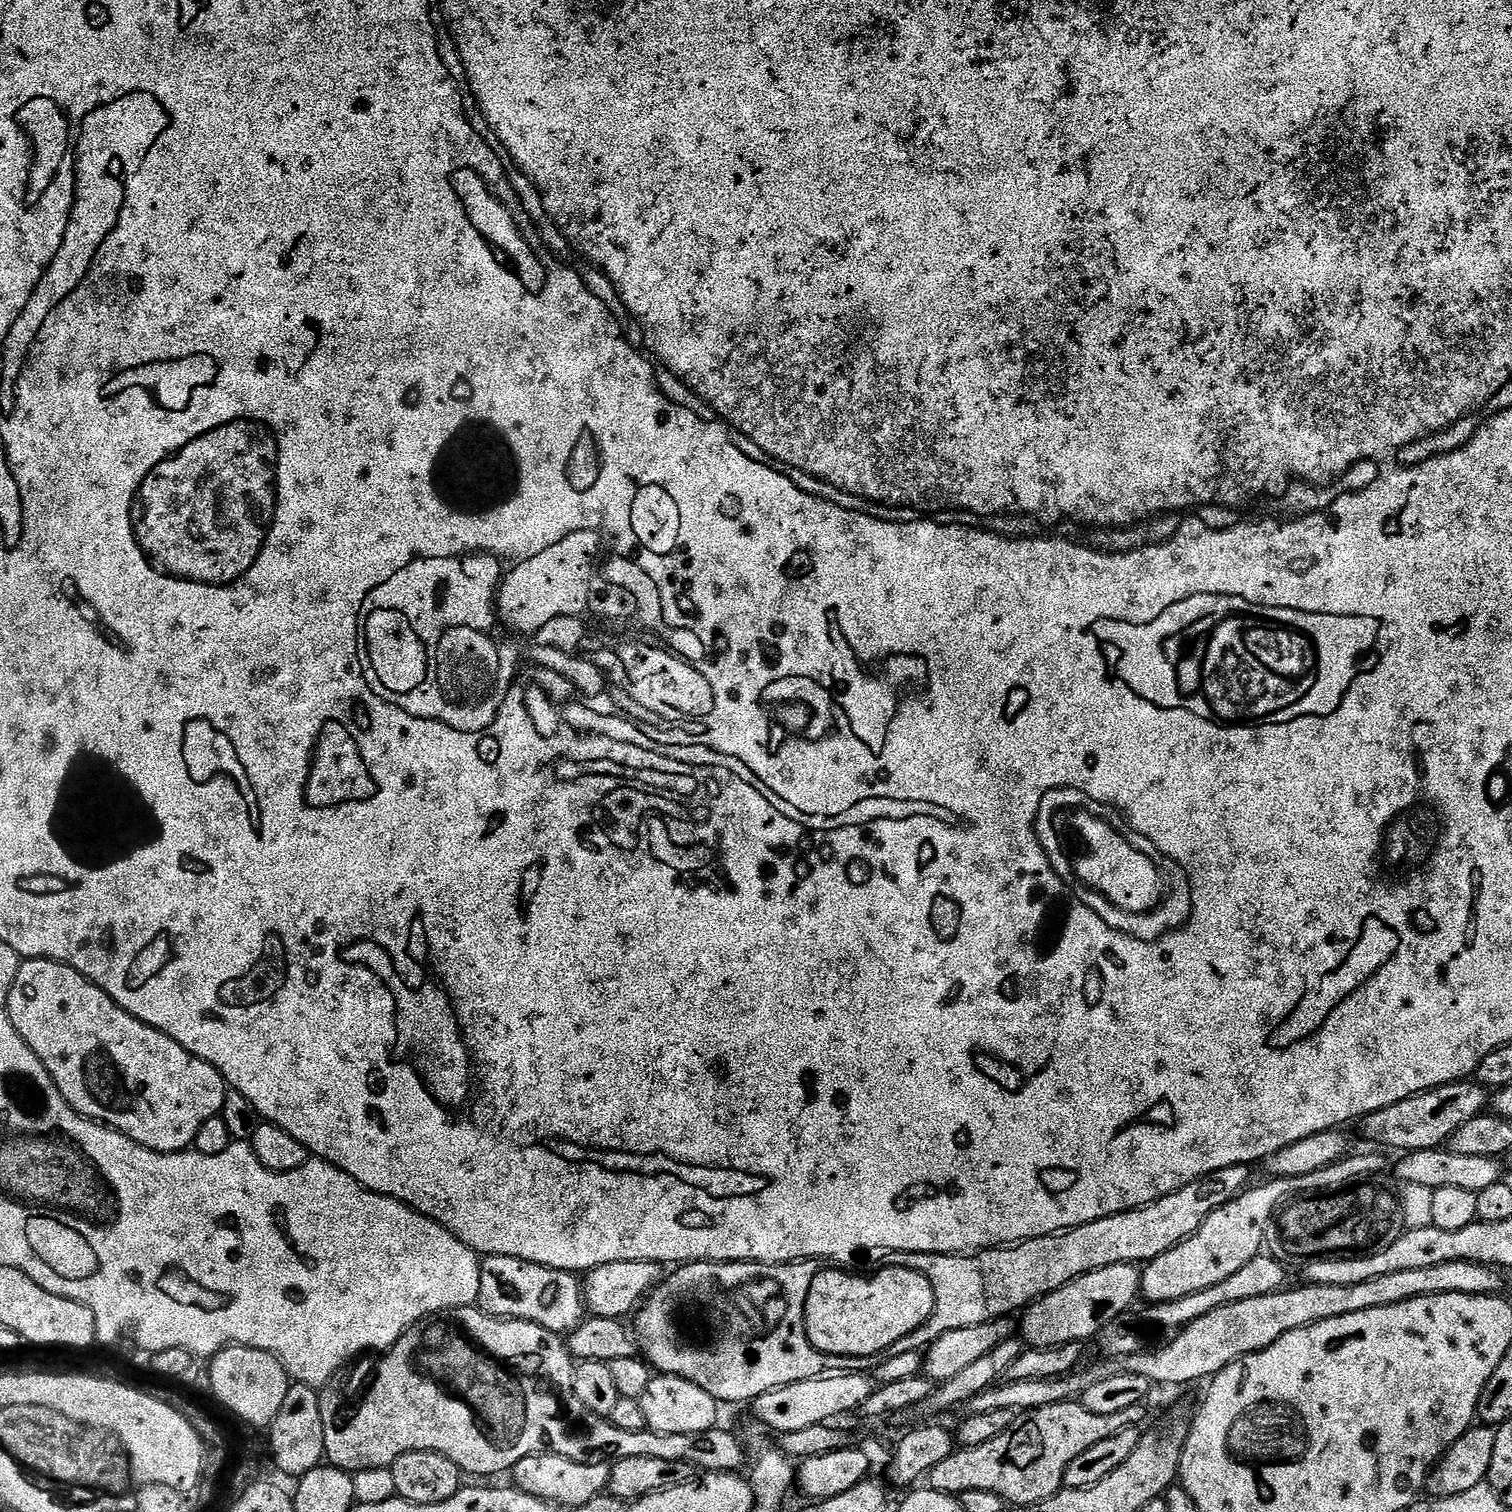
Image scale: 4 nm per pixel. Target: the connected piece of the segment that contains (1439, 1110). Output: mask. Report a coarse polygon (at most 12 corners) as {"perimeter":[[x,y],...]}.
{"perimeter":[[1443,1084],[1363,1117],[1381,1149],[1447,1145],[1490,1092]]}

